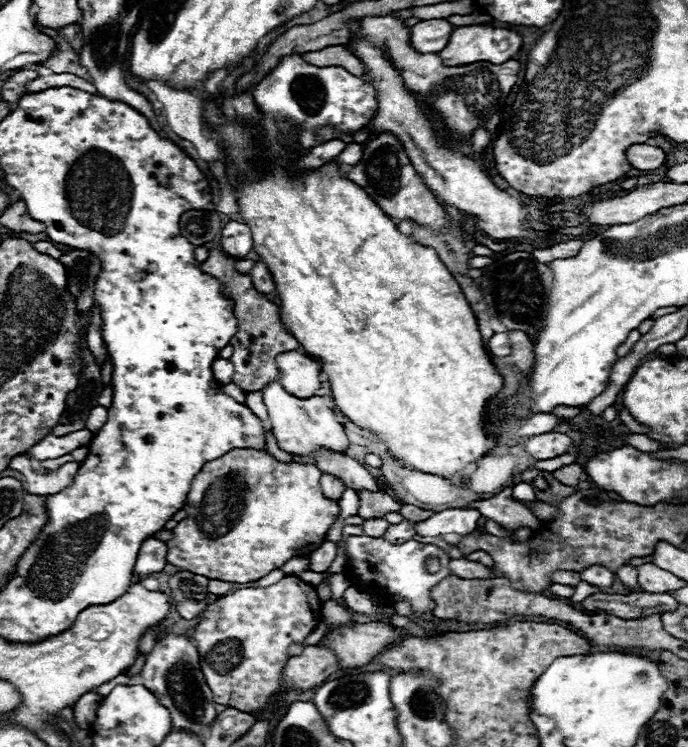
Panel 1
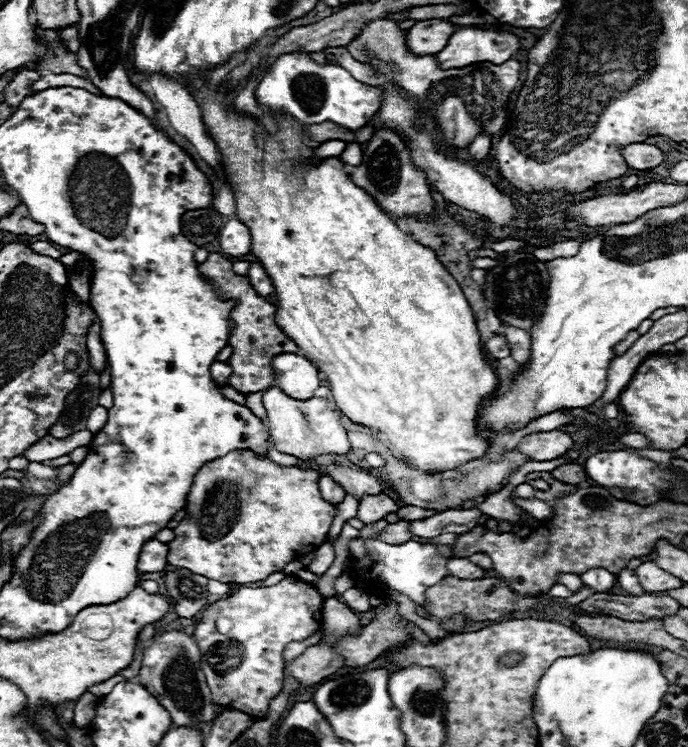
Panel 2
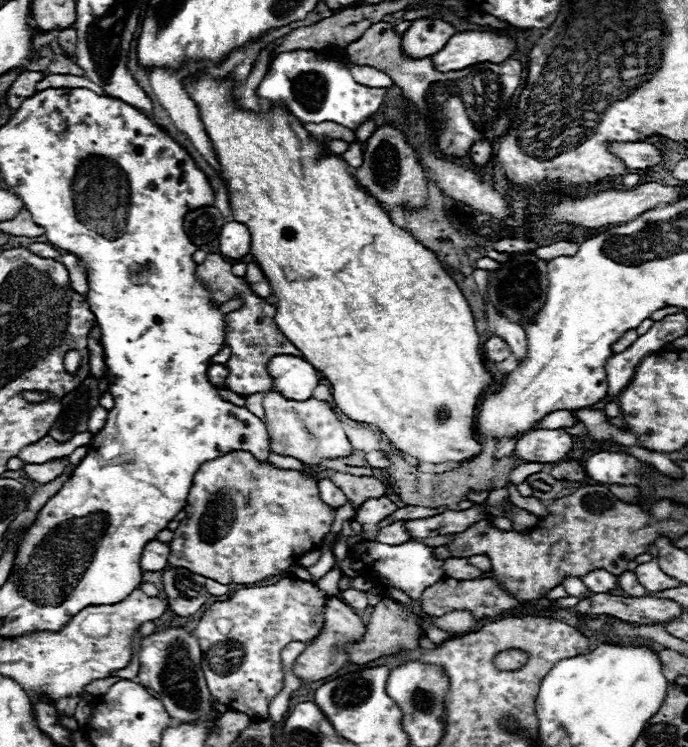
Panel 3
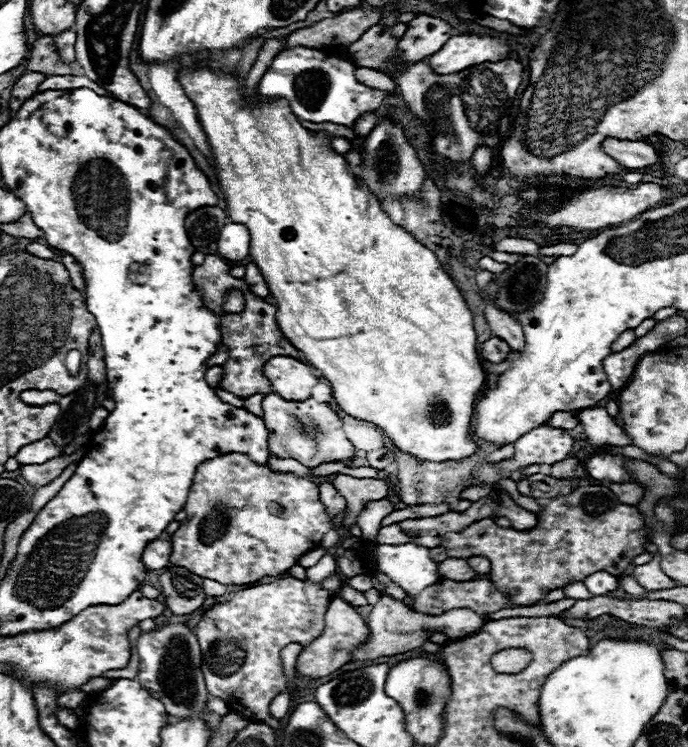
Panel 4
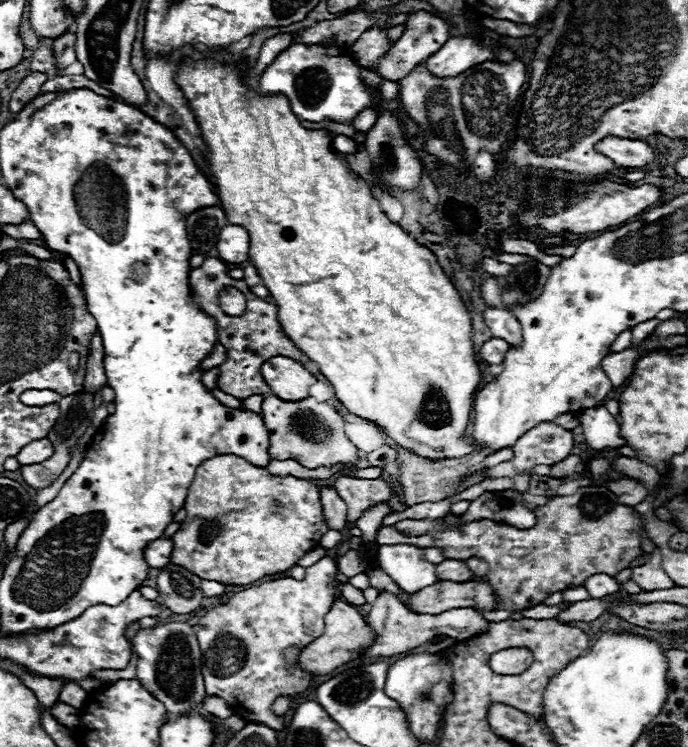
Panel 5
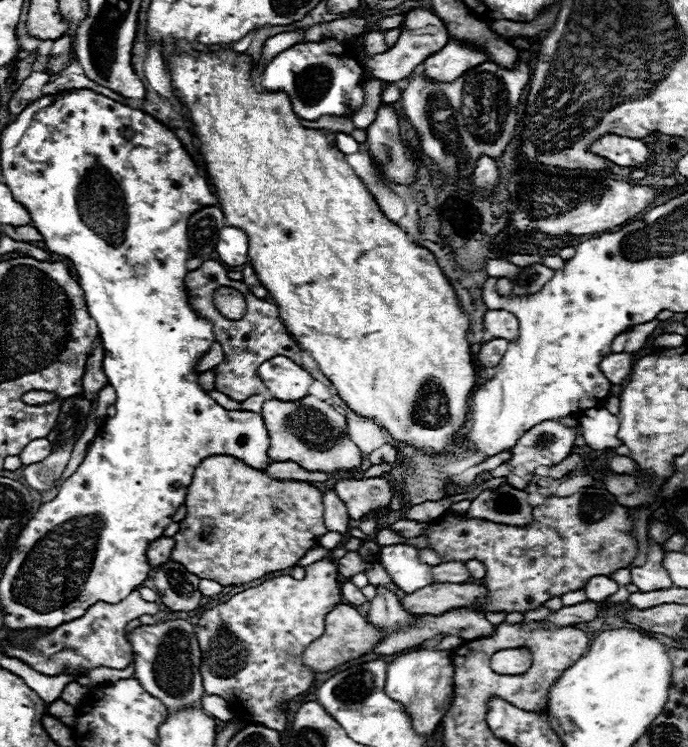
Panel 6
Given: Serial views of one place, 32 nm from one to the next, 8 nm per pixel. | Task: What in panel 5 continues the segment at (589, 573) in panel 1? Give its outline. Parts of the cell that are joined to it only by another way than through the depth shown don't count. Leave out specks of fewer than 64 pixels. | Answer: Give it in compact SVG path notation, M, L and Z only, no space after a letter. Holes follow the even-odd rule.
M594 574L594 576L590 576L584 582L584 586L586 586L586 590L590 592L592 598L614 594L620 588L620 584L616 582L616 578L614 576L608 576L608 574Z

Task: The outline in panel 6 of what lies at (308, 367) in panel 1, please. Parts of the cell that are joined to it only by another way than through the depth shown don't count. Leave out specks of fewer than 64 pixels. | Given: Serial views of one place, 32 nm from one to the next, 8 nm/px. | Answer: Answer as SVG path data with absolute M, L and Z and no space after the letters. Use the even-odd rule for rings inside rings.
M286 356L266 360L258 368L258 374L270 394L278 400L300 400L308 396L308 388L314 382L314 378L302 366Z

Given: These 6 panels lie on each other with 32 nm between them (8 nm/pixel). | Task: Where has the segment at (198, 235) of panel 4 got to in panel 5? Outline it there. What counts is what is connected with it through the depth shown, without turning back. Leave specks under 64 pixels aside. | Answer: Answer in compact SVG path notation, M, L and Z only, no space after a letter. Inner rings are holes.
M204 206L192 212L186 218L186 230L188 230L192 250L194 252L210 250L216 244L218 234L226 224L228 218L220 206Z

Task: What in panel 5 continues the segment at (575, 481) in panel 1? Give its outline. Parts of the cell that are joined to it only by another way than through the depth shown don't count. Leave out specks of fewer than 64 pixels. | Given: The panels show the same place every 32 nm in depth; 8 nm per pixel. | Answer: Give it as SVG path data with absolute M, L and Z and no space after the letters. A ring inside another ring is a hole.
M568 456L566 460L550 466L552 478L570 478L570 476L584 476L584 474L586 474L586 466L578 456Z

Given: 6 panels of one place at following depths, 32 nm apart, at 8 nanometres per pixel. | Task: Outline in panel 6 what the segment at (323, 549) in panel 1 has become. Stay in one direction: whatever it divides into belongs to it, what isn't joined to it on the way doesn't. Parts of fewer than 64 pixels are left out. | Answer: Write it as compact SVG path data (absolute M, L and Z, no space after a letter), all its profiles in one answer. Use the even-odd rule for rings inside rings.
M324 558L306 566L306 578L294 580L292 576L276 576L272 580L262 582L260 586L248 588L240 594L234 594L228 602L218 604L206 610L196 624L196 636L202 648L202 682L206 694L216 694L224 698L234 716L252 722L264 724L272 730L286 730L286 712L278 712L276 704L280 700L290 700L302 692L306 692L314 680L314 672L302 664L302 652L324 632L324 618L334 608L334 604L342 602L342 594L338 588L338 570L334 560Z

